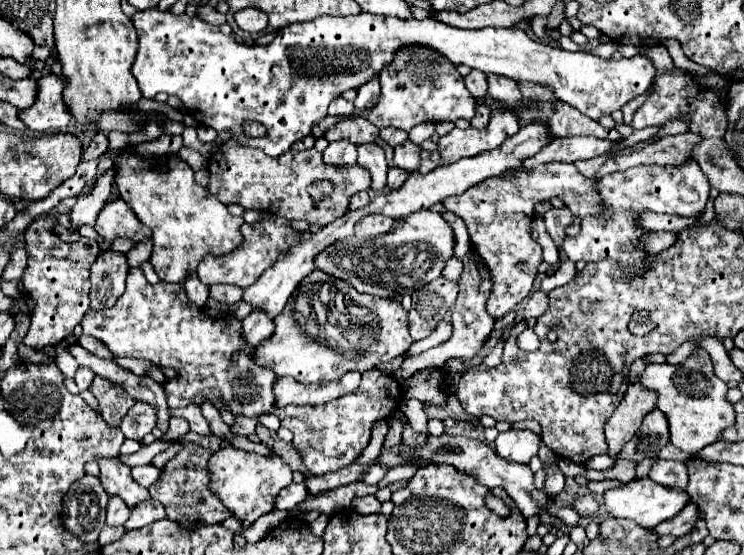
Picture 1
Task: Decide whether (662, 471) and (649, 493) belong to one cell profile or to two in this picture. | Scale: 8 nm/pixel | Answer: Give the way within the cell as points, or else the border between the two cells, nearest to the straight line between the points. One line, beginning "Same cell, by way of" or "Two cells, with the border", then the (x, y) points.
Two cells, with the border (648, 476), (654, 483), (657, 483), (658, 485), (665, 487), (666, 489), (677, 489), (678, 491), (687, 491)

